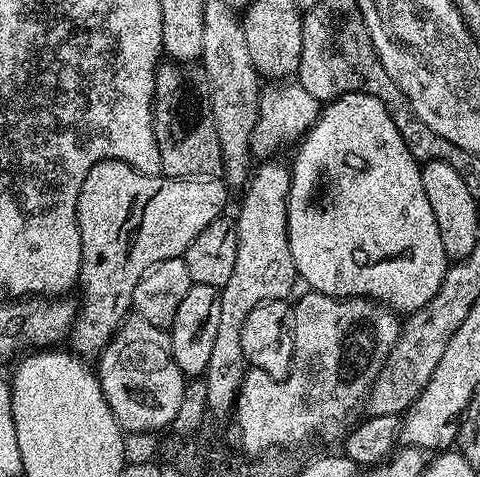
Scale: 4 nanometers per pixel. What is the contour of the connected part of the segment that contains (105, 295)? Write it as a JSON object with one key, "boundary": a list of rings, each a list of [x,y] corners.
{"boundary":[[[109,159],[99,161],[89,171],[81,185],[77,205],[81,231],[81,271],[78,284],[83,285],[79,316],[69,334],[69,345],[84,359],[94,358],[103,352],[115,332],[123,326],[133,309],[133,291],[144,273],[165,259],[182,257],[189,243],[209,227],[218,217],[224,216],[229,185],[222,176],[217,177],[168,177],[145,175],[129,163]]]}

